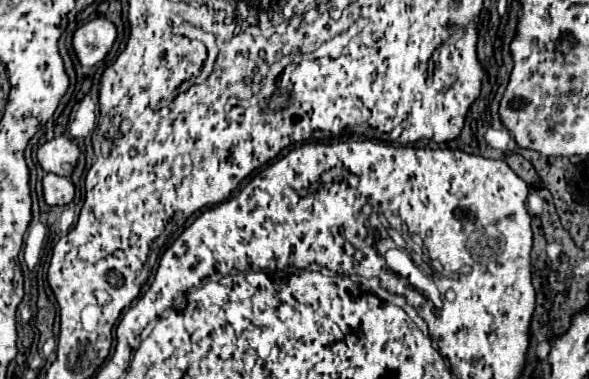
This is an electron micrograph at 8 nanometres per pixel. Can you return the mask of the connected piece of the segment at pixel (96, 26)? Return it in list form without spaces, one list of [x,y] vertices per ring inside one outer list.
[[[98,17],[76,29],[72,45],[82,67],[100,63],[116,41],[116,27],[112,21]]]

